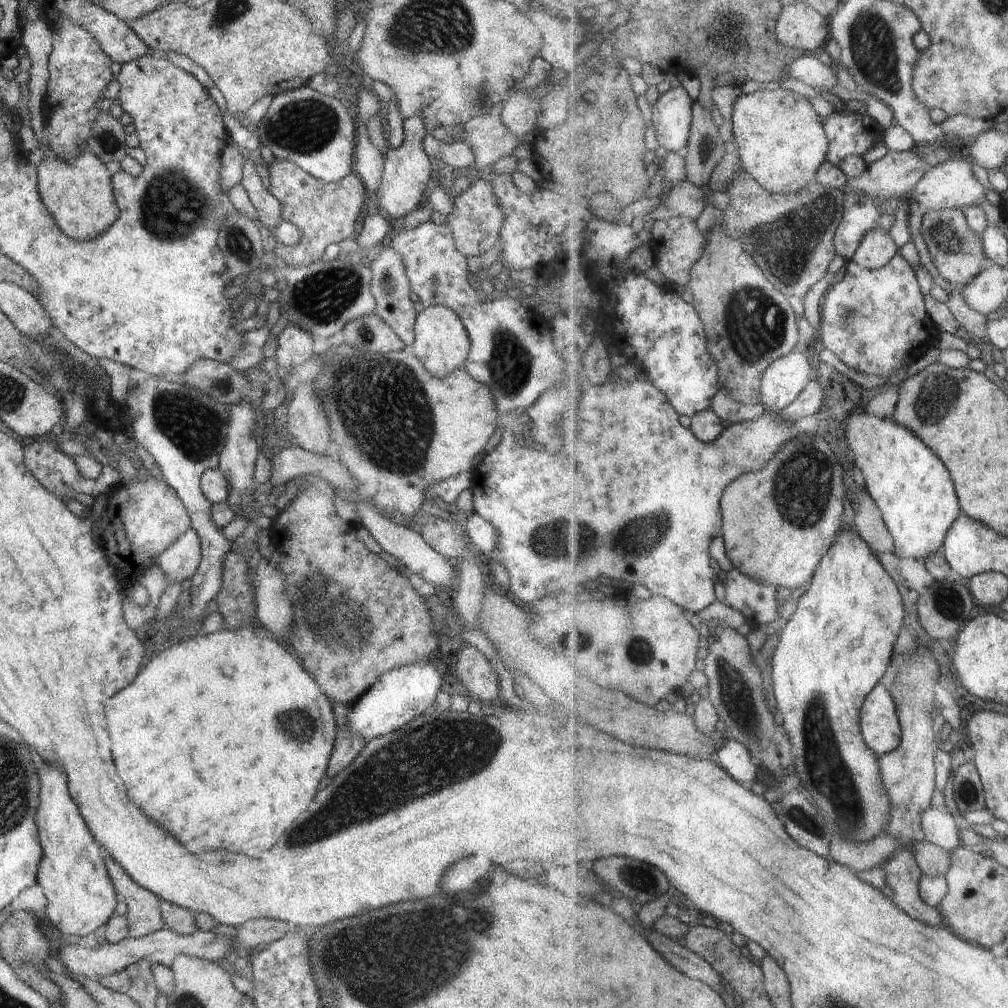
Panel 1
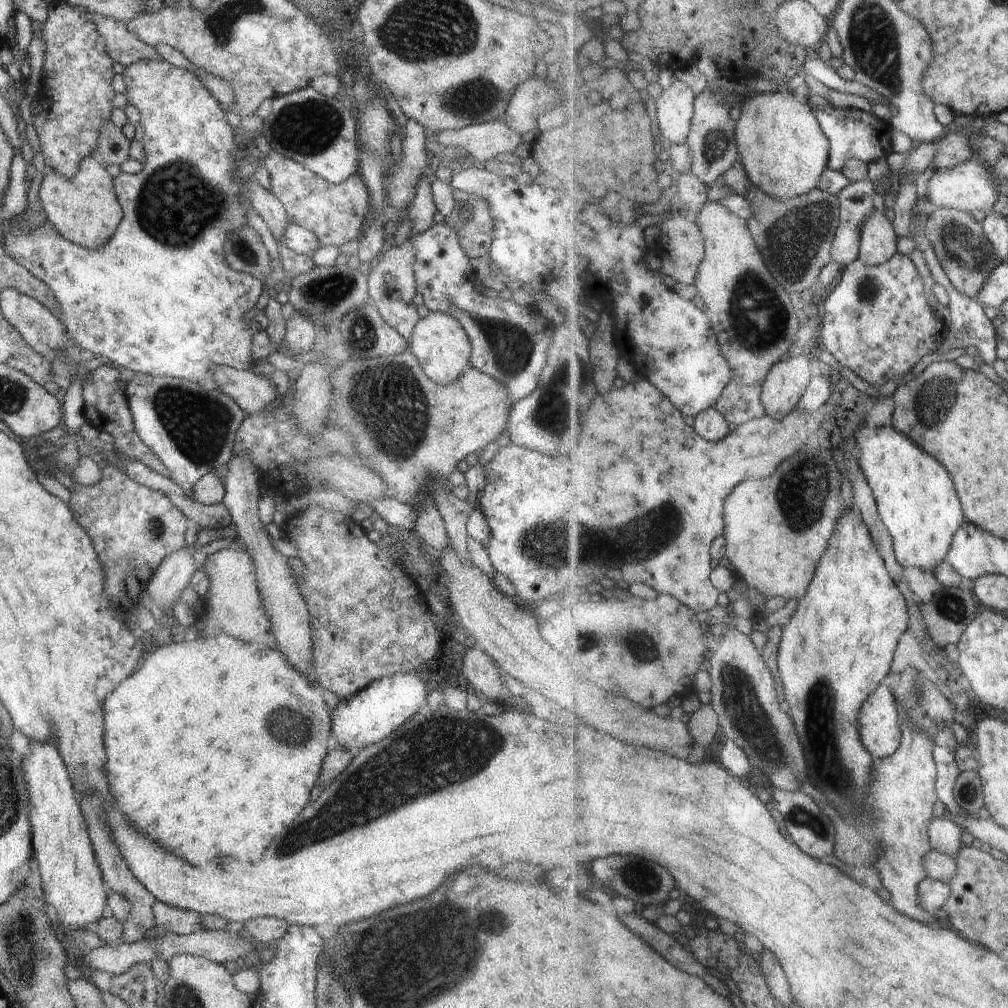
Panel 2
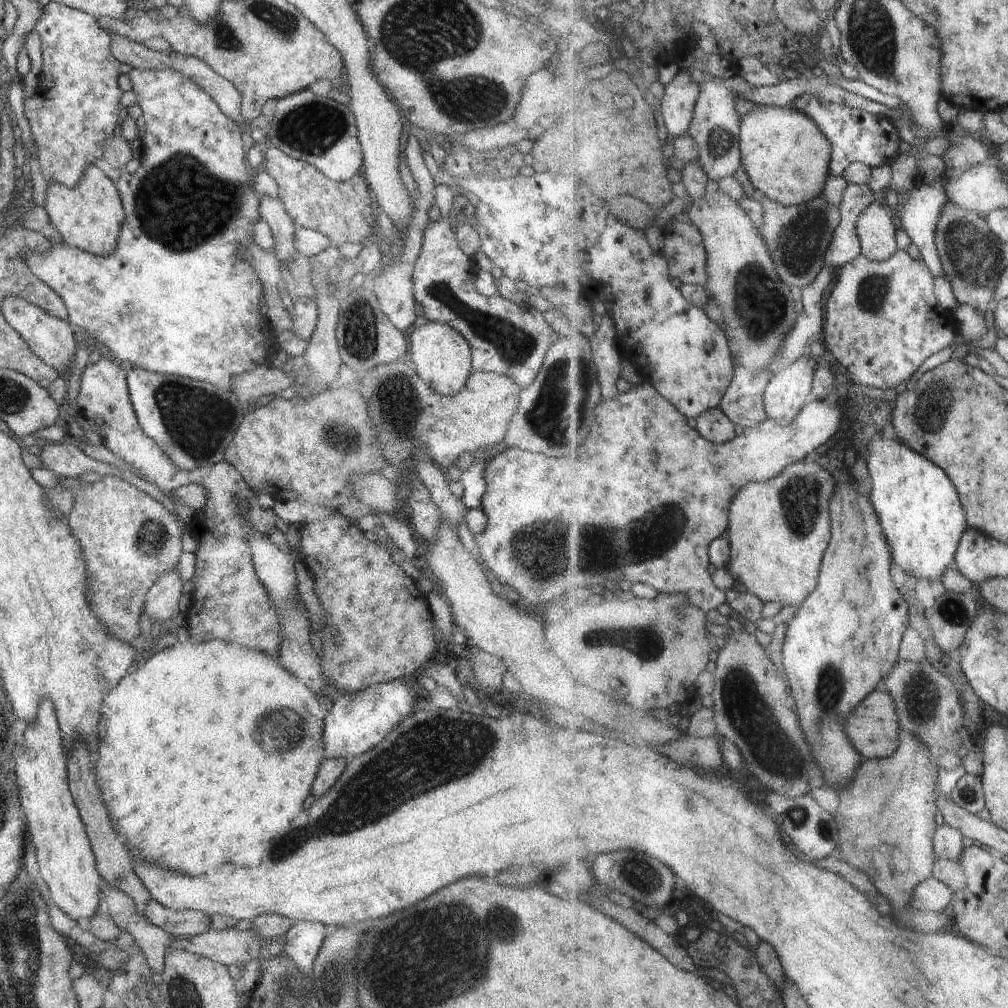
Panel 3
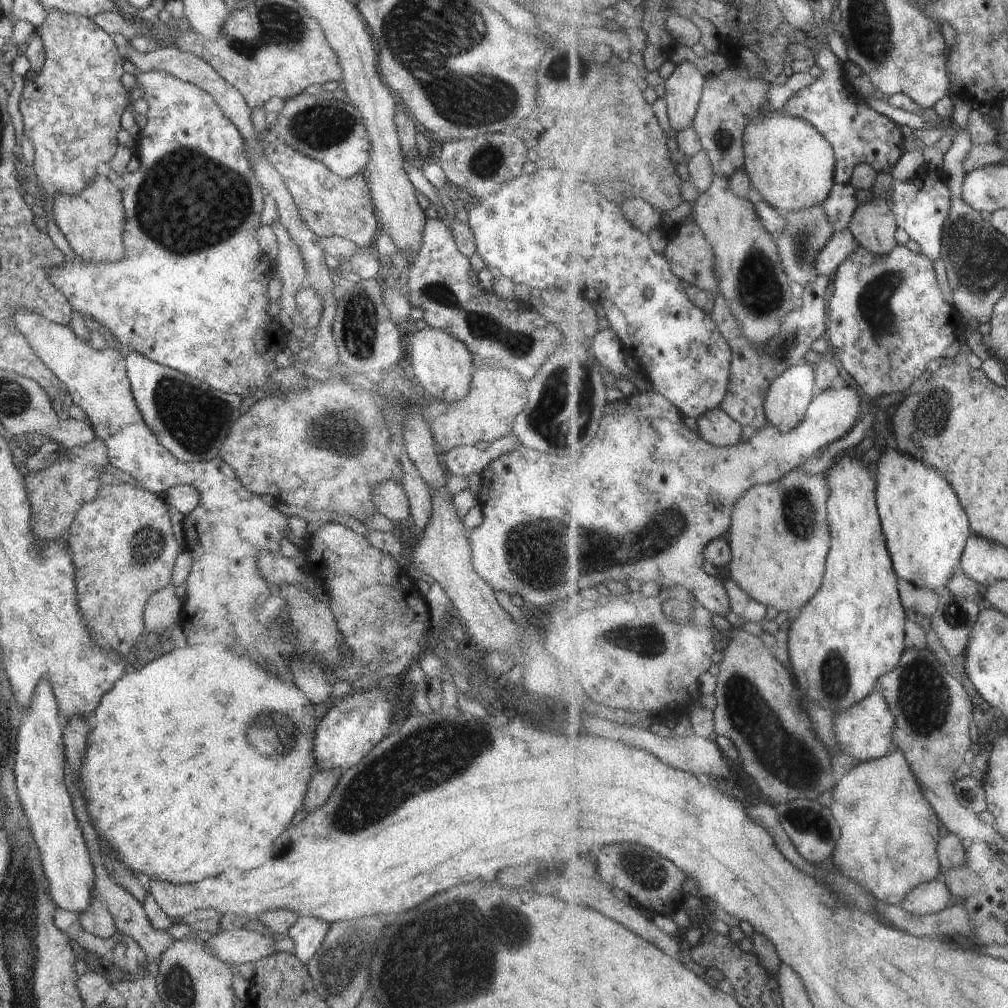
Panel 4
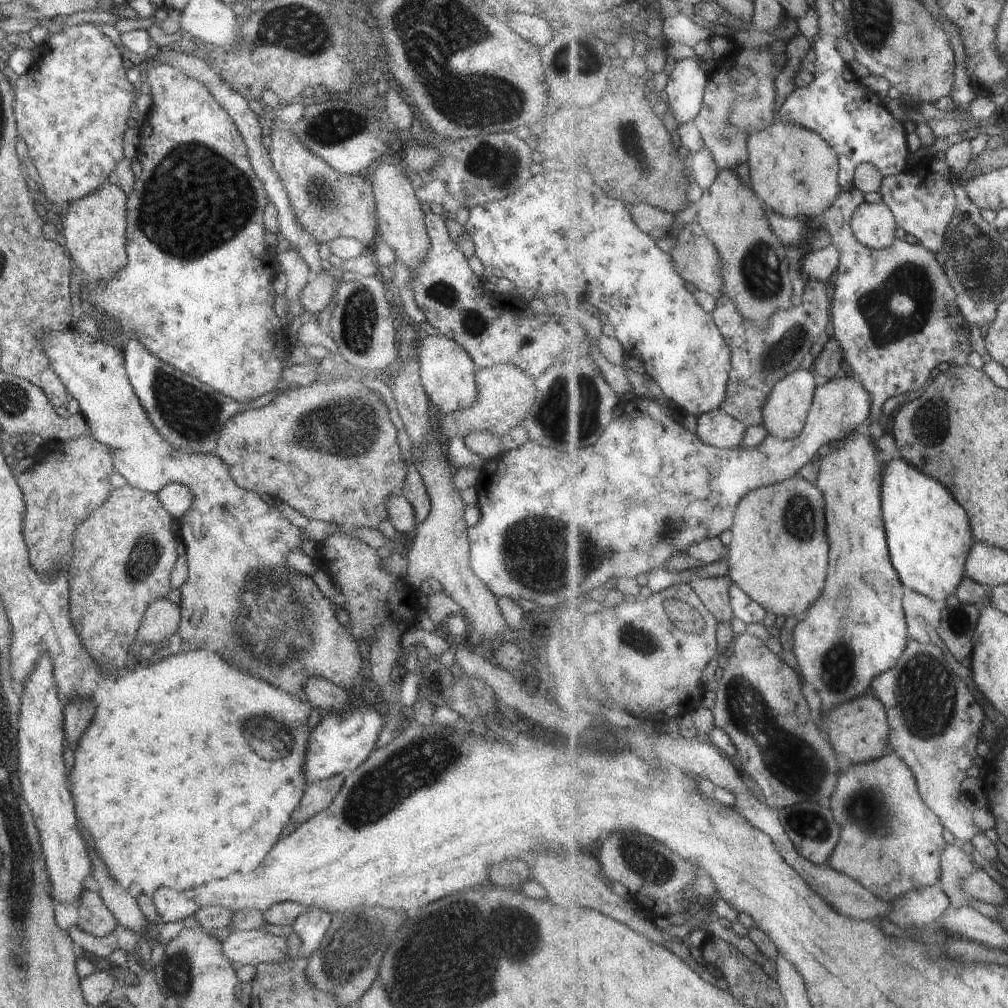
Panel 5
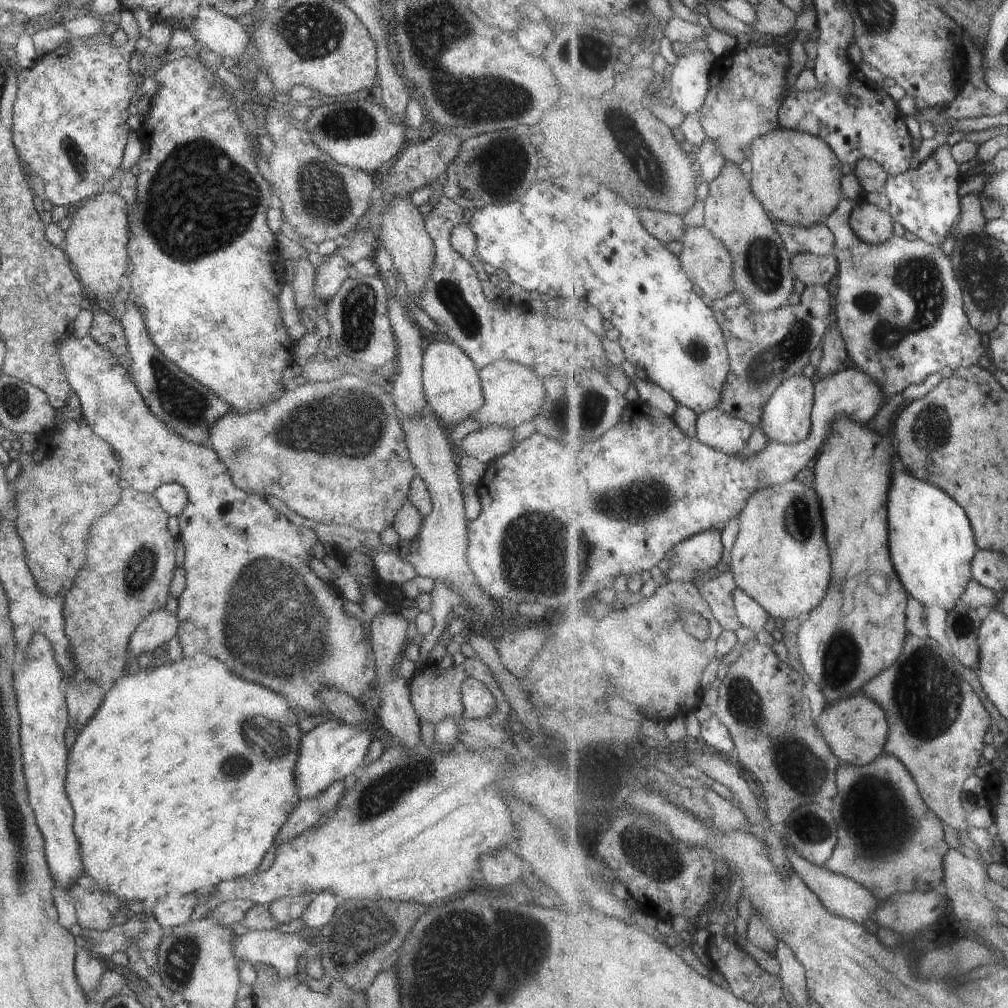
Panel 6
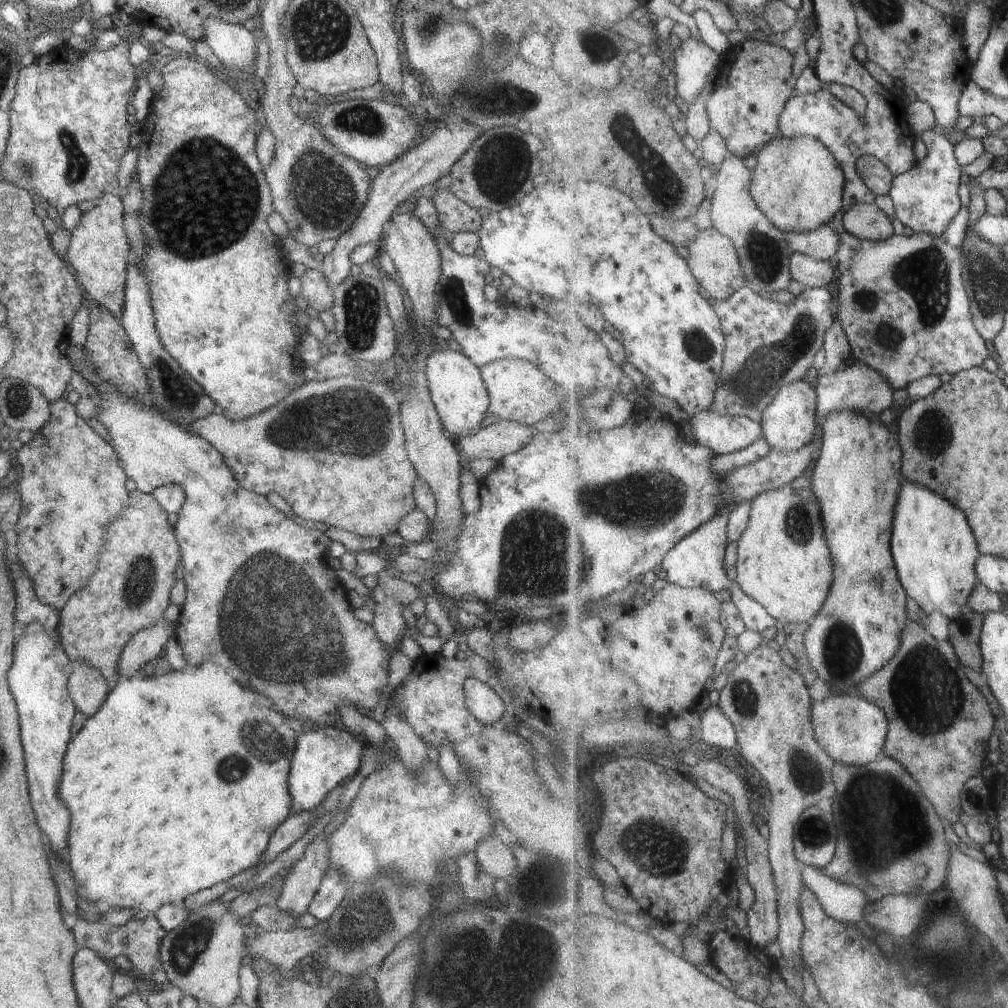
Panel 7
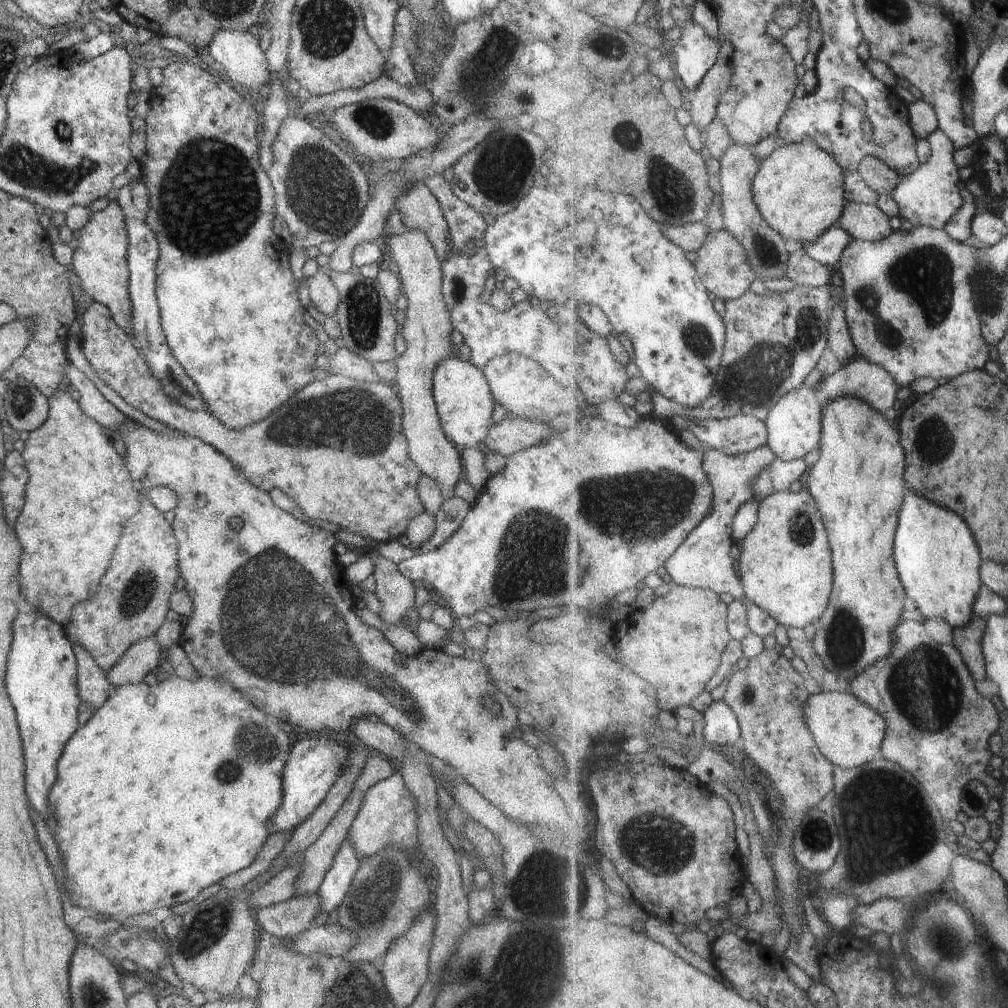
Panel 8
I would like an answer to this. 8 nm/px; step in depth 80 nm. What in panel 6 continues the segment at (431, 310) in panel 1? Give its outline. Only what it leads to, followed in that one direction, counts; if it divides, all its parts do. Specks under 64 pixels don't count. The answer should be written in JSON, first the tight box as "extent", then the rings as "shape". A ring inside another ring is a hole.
{"extent":[421,341,485,431],"shape":[[[451,341],[434,342],[424,350],[421,379],[425,399],[447,431],[470,419],[484,406],[485,396],[478,372],[479,369],[466,353]]]}

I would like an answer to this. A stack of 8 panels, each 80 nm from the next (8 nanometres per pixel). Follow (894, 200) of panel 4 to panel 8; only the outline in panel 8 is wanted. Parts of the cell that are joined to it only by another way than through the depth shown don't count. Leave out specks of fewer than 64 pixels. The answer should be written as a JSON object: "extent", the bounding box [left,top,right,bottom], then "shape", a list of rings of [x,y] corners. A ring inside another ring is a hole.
{"extent":[892,129,966,229],"shape":[[[938,129],[926,139],[931,145],[931,157],[913,175],[903,176],[903,182],[892,197],[899,205],[900,216],[907,218],[915,227],[926,225],[946,229],[948,221],[966,204],[960,190],[962,163],[956,160],[958,148],[944,129]]]}

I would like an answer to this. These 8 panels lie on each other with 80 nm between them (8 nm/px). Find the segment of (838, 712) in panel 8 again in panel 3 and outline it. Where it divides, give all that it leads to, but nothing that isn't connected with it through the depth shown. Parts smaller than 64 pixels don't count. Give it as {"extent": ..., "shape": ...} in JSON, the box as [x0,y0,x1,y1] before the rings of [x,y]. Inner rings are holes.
{"extent":[848,687,901,761],"shape":[[[886,687],[878,688],[870,695],[848,722],[848,736],[854,746],[863,756],[863,761],[868,759],[881,759],[891,757],[901,747],[901,716],[897,709],[893,694]]]}

